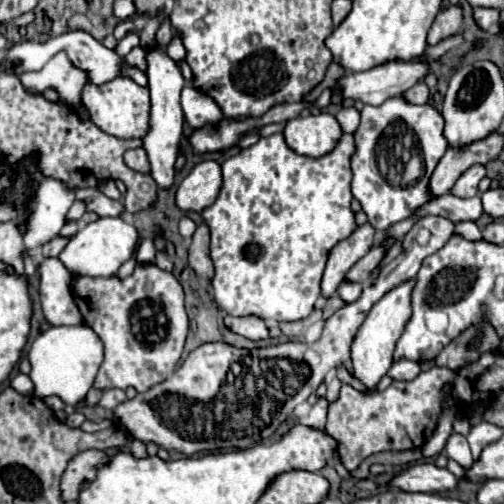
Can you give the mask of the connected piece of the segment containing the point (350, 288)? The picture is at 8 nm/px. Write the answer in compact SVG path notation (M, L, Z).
M340 282L340 286L338 286L338 290L336 290L336 294L344 300L344 302L354 302L354 300L358 300L358 296L360 296L360 292L362 292L362 284L358 284L358 282Z

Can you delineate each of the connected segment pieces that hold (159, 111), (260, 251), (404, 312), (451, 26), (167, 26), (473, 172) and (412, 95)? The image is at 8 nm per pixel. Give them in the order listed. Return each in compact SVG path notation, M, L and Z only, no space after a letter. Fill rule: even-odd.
M160 46L154 52L146 52L146 60L148 60L146 74L150 86L150 128L148 134L142 138L142 142L150 160L150 176L156 180L158 186L170 188L174 180L174 164L182 144L184 112L180 104L180 90L184 86L184 76L180 68L174 64L174 60L170 60Z
M282 134L260 138L222 164L222 188L212 206L202 216L210 226L210 256L214 262L212 300L230 316L260 316L278 322L302 320L310 316L330 250L356 230L350 210L350 156L354 152L352 134L342 134L336 148L322 158L300 156L286 146Z
M414 280L410 282L404 282L396 288L392 288L384 298L380 298L372 310L368 312L366 320L362 322L362 326L358 328L356 336L354 336L354 342L352 342L352 374L354 378L358 378L364 386L366 386L366 394L372 394L374 388L378 386L380 378L388 374L390 366L392 366L392 354L394 354L394 346L396 346L396 340L400 338L410 314L412 314L412 308L410 308L410 290L414 286Z
M448 6L438 12L438 18L434 20L430 34L428 34L428 44L434 46L440 40L456 34L462 28L462 6Z
M167 17L156 33L156 42L160 46L166 47L172 40L173 35L172 27Z
M472 166L468 168L458 182L452 188L452 194L460 196L460 198L472 198L478 194L478 182L486 176L486 166Z
M418 82L418 86L412 86L402 96L412 104L426 104L430 100L430 88L426 86L426 82Z

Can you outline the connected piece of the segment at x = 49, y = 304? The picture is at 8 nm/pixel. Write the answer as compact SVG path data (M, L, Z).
M44 258L38 264L40 300L44 304L44 318L50 326L80 324L82 316L70 292L72 274L58 258Z

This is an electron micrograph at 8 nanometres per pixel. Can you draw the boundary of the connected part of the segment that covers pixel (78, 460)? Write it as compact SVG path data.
M84 450L82 454L76 454L62 478L60 478L60 492L62 492L62 500L64 502L70 502L70 500L76 500L78 498L78 490L80 490L80 484L82 482L90 482L94 480L94 468L98 464L106 464L108 462L108 456L100 450Z

